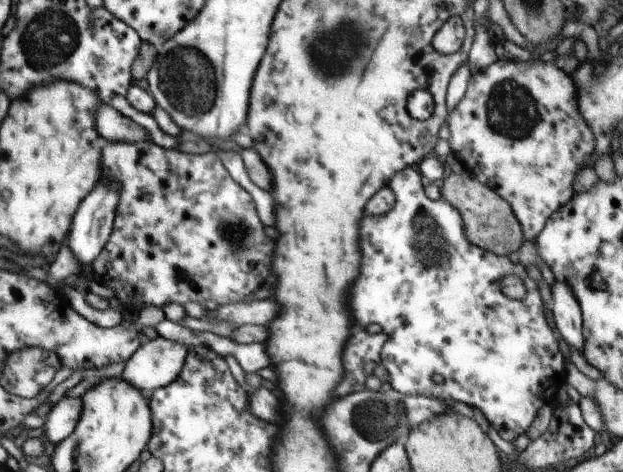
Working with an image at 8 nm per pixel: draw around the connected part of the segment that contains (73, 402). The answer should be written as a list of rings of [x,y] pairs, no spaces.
[[[64,396],[56,405],[52,406],[50,413],[44,417],[44,432],[48,441],[58,445],[64,438],[74,432],[75,425],[82,414],[82,398]]]

